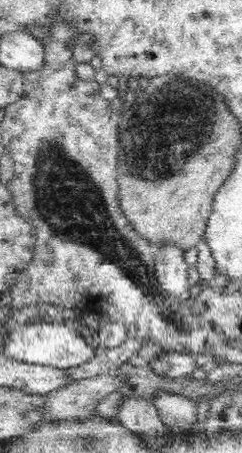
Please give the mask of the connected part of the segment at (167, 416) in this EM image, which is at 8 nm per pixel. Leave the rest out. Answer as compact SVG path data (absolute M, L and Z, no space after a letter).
M155 391L153 397L158 416L170 432L185 433L197 423L197 405L187 397L169 391Z

